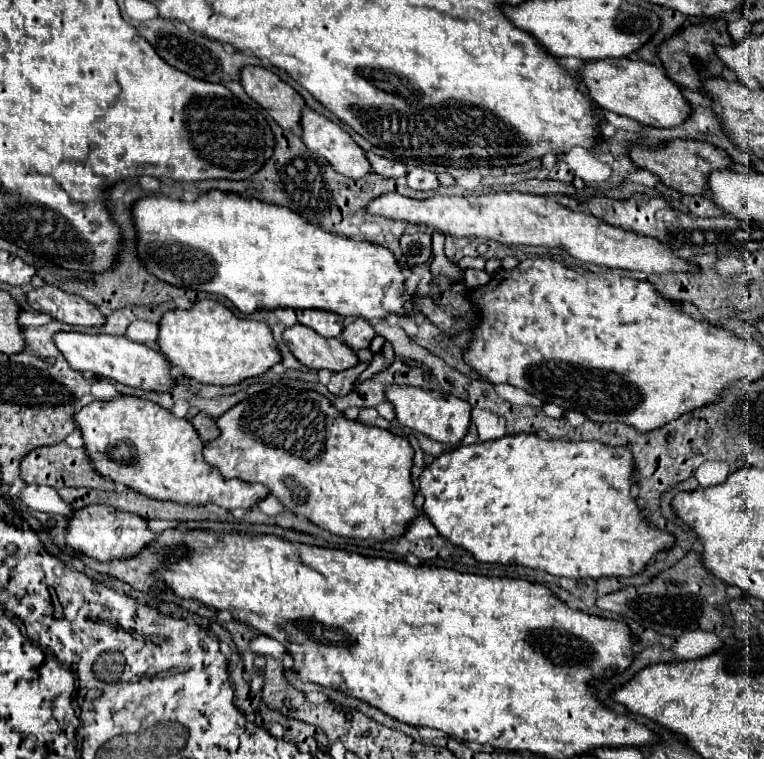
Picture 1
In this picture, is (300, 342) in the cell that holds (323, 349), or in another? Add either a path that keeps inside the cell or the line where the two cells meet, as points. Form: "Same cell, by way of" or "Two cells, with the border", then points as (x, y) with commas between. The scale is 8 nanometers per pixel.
Same cell, by way of (311, 340), (304, 348)

